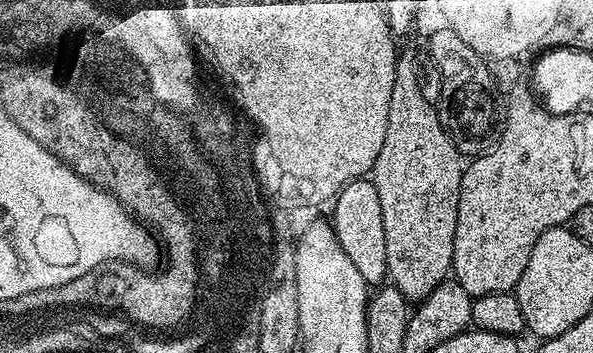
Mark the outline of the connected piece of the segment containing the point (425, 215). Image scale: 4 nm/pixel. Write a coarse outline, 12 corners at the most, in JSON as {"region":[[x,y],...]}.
{"region":[[399,51],[370,171],[387,275],[412,304],[453,269],[464,158]]}

